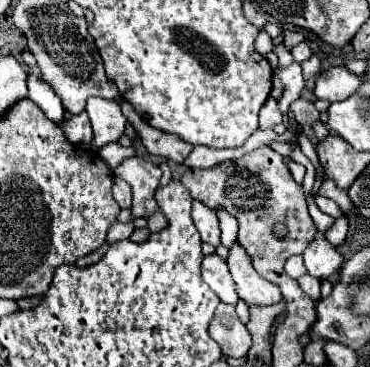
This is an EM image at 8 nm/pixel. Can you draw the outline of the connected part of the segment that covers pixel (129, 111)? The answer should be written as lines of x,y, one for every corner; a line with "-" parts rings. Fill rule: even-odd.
127,99
121,101
121,109
123,109
123,115
129,119
129,123
133,123
133,127
137,129
137,133
139,133
145,149
147,149
151,155
169,157
169,159
173,159
173,161
177,161
177,163
183,163
183,161
187,159
187,155
189,155
191,149
193,149
191,143
183,141
183,139
177,137
177,135
163,133
163,131
147,125
147,123
143,123
141,117
139,117
139,113
135,111
135,107
133,107

